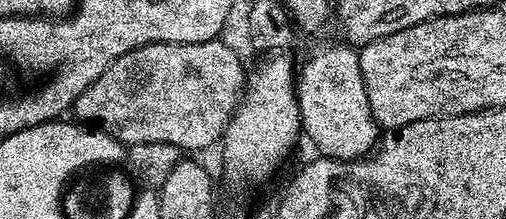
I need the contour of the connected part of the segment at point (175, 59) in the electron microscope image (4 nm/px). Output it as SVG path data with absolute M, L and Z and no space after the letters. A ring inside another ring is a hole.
M217 38L206 42L194 42L193 44L144 44L141 48L130 50L122 54L122 58L115 60L107 70L99 76L82 94L78 94L74 105L75 119L88 126L95 126L108 132L115 140L120 141L125 146L131 146L138 142L170 142L170 146L178 146L188 154L200 154L203 148L219 145L221 143L226 126L230 118L236 113L236 108L240 104L240 98L244 95L244 85L246 83L246 67L240 61L240 56L228 44L223 44L223 39Z

